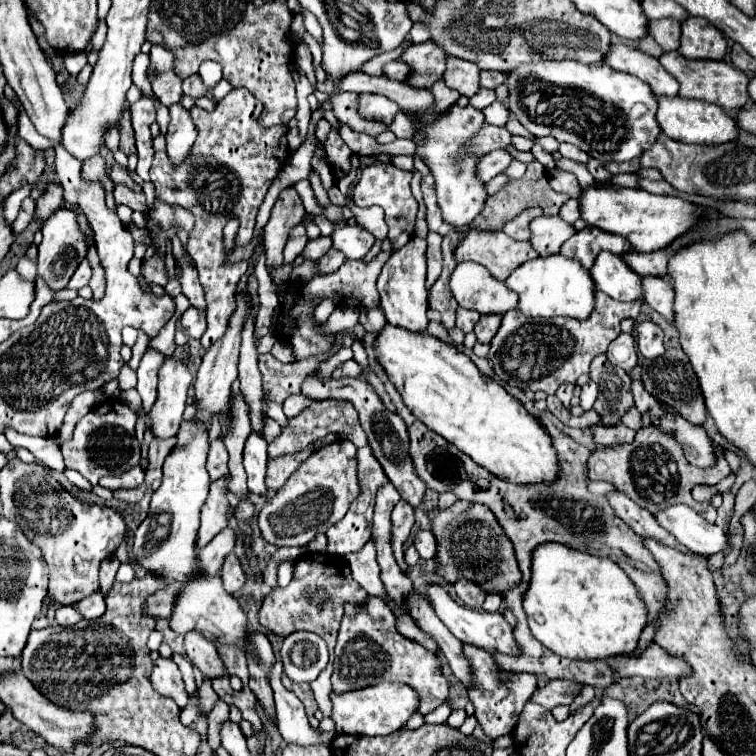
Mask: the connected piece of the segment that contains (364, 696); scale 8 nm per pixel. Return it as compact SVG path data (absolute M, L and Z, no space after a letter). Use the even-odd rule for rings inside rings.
M379 681L371 687L349 691L349 693L333 693L333 721L337 725L337 733L349 733L349 735L389 735L401 729L413 713L419 711L419 695L415 689L403 683L393 681Z

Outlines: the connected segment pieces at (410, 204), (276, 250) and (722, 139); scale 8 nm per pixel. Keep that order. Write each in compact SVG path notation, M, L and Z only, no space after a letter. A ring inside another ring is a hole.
M375 163L375 165L367 165L367 167L361 169L361 179L355 185L353 201L359 207L379 205L385 211L385 221L389 225L389 241L391 241L393 249L401 249L413 237L417 201L411 195L411 189L409 189L411 177L413 175L409 171L393 169L393 165L387 165L387 163Z
M295 187L283 189L271 209L269 223L265 225L267 265L277 267L283 263L283 247L289 237L289 231L293 225L299 225L303 221L303 215L305 215L305 209Z
M659 97L659 111L657 121L663 129L663 133L675 141L683 143L695 143L695 145L723 145L727 141L739 139L739 127L737 121L721 107L713 103L703 103L695 99L683 99L683 97Z

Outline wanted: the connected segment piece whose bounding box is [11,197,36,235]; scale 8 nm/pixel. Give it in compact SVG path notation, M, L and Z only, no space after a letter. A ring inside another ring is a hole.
M27 197L27 199L23 199L23 205L21 205L21 211L19 211L19 215L17 215L17 219L15 219L15 223L11 225L13 227L13 235L19 235L29 223L31 223L31 219L33 219L33 213L35 213L35 201L31 199L31 197Z

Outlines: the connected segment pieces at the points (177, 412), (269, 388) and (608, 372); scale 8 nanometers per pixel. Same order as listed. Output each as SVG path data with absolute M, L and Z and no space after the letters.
M165 357L159 369L159 397L151 409L151 433L159 439L173 437L185 409L187 389L193 381L187 365L175 357Z
M271 353L259 355L259 369L263 375L263 391L269 393L273 401L283 401L291 393L299 393L301 381L319 367L319 363L327 361L327 353L313 355L307 359L301 359L293 365L279 363Z
M599 355L599 357L595 357L593 363L591 363L589 377L599 385L599 397L597 397L595 405L593 405L593 409L601 415L601 425L619 425L619 423L621 423L621 417L635 405L635 403L633 403L633 393L631 393L631 379L629 379L629 375L627 375L623 369L611 365L605 355Z

